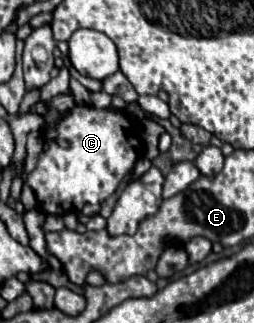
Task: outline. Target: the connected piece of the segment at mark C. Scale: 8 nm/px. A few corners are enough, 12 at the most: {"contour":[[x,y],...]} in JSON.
{"contour":[[76,104],[27,184],[53,216],[107,200],[141,152],[123,112]]}

